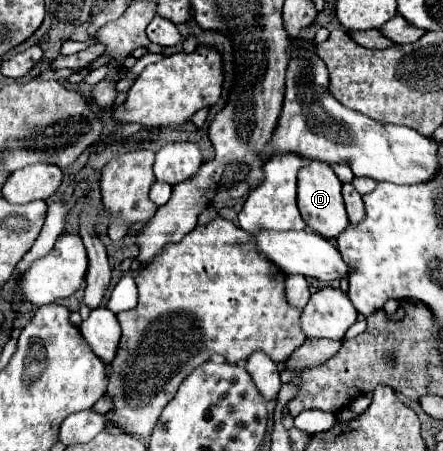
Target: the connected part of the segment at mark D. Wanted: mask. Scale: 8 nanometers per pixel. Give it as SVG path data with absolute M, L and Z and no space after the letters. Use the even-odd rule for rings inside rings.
M311 159L307 165L301 167L301 171L297 175L297 205L299 205L303 221L313 231L317 231L319 235L323 235L327 239L335 239L349 225L343 197L341 197L341 181L335 175L335 171L331 169L331 165L327 165L327 163Z

